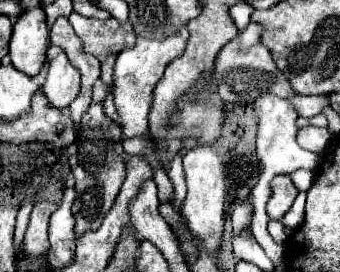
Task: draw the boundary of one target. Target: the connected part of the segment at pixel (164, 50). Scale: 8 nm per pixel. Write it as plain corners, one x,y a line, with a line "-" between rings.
185,30
165,40
147,40
139,36
135,48
123,50
117,56
115,72
113,72
113,98
117,112
121,114
123,120
123,138
135,138
149,130
147,114
149,114
149,102
153,102
153,86
157,86
157,82
161,80
167,62
173,62
183,54
185,44
187,44

